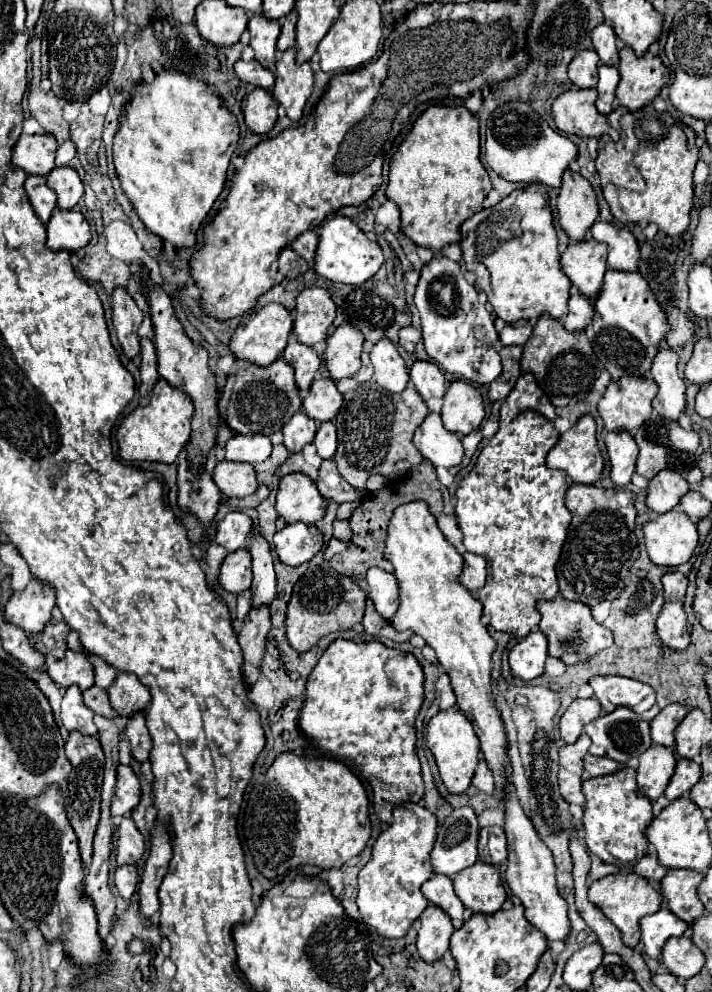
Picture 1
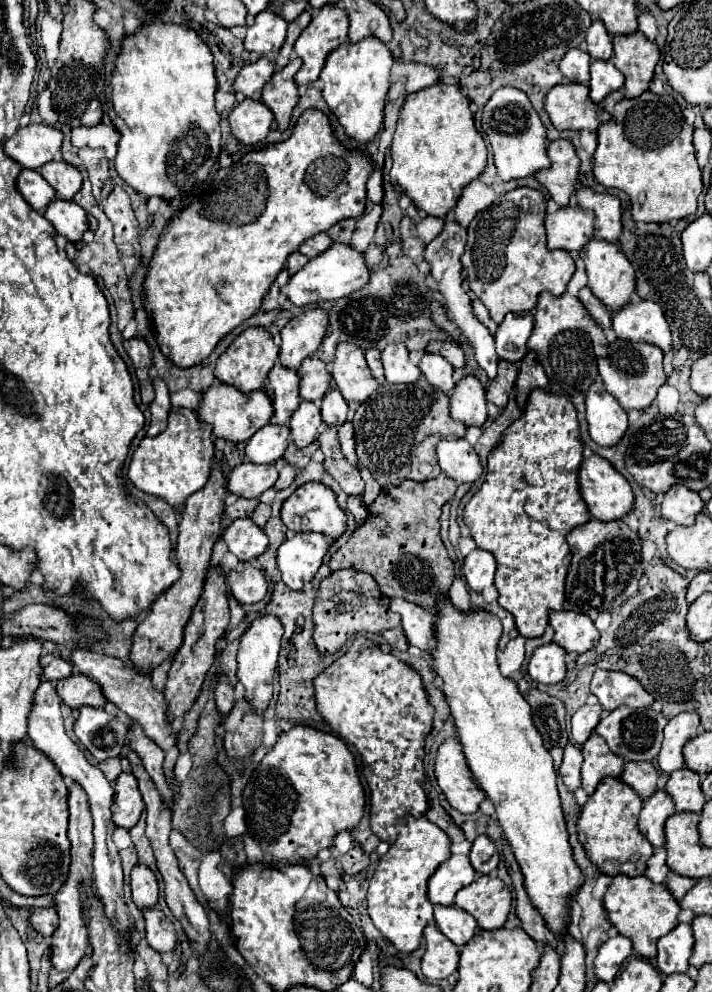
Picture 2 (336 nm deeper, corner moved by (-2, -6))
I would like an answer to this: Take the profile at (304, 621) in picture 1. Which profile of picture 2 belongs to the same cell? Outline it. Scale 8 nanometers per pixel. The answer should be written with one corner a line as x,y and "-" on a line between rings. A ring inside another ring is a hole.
338,570
320,586
314,608
314,642
322,654
336,654
348,638
360,632
384,632
400,624
400,616
390,610
390,598
382,596
376,580
358,570

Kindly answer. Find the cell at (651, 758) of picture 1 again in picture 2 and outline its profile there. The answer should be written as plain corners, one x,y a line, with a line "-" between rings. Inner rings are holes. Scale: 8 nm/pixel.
658,790
654,796
646,800
638,818
638,828
654,848
664,848
666,844
664,822
672,814
674,814
674,802
664,790

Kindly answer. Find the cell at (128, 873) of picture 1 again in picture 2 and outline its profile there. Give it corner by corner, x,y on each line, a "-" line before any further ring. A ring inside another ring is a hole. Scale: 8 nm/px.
152,908
144,910
146,918
146,942
160,954
172,952
176,944
176,934
172,922
164,916
164,912

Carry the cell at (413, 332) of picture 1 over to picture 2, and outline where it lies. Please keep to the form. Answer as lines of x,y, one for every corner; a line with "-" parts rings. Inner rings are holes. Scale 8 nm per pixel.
448,340
448,342
430,342
428,344
428,352
444,356
454,368
464,368
466,366
464,350
456,342
452,342
452,340

